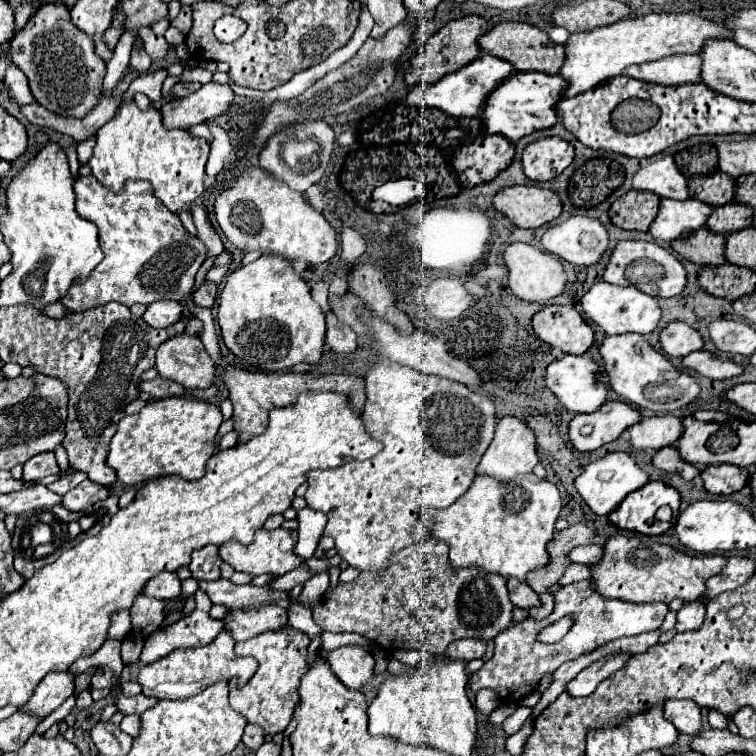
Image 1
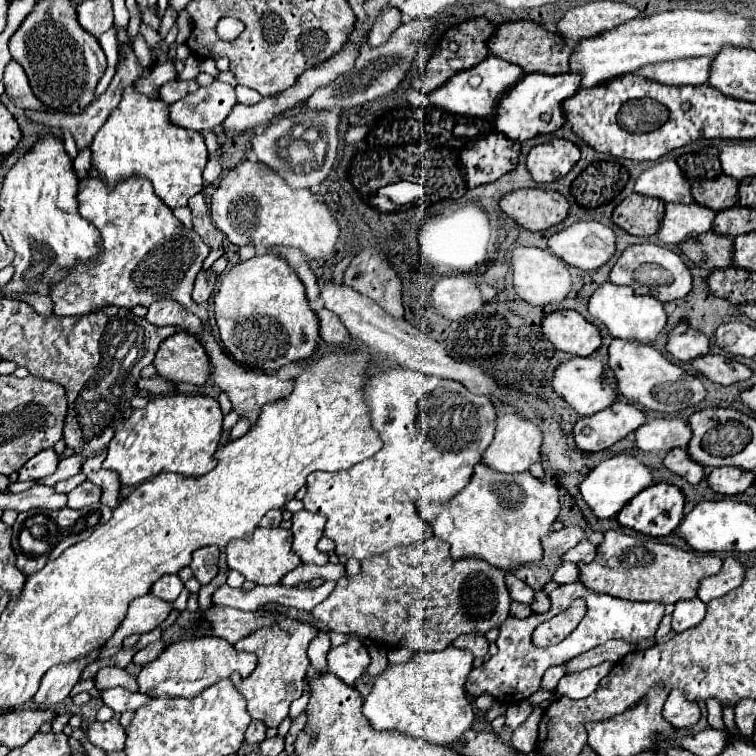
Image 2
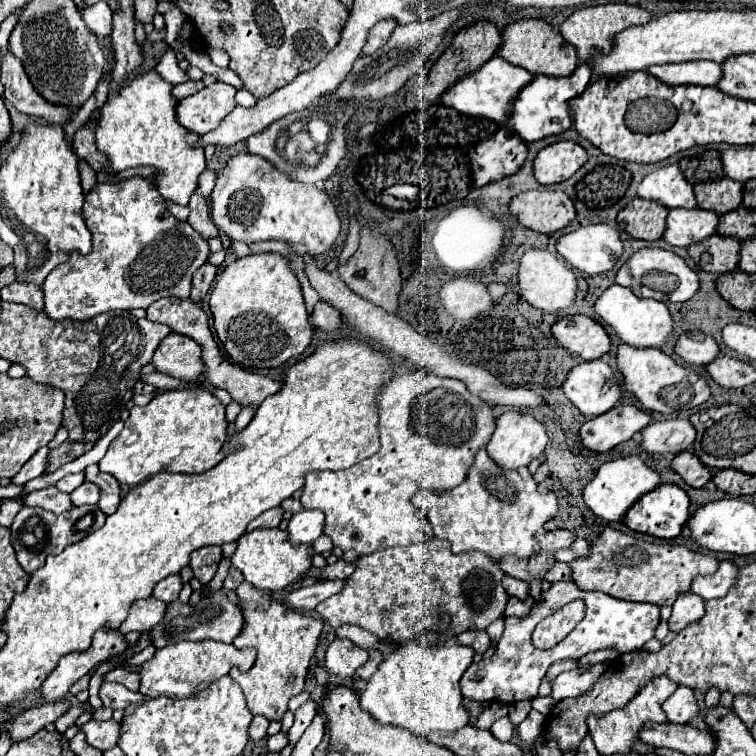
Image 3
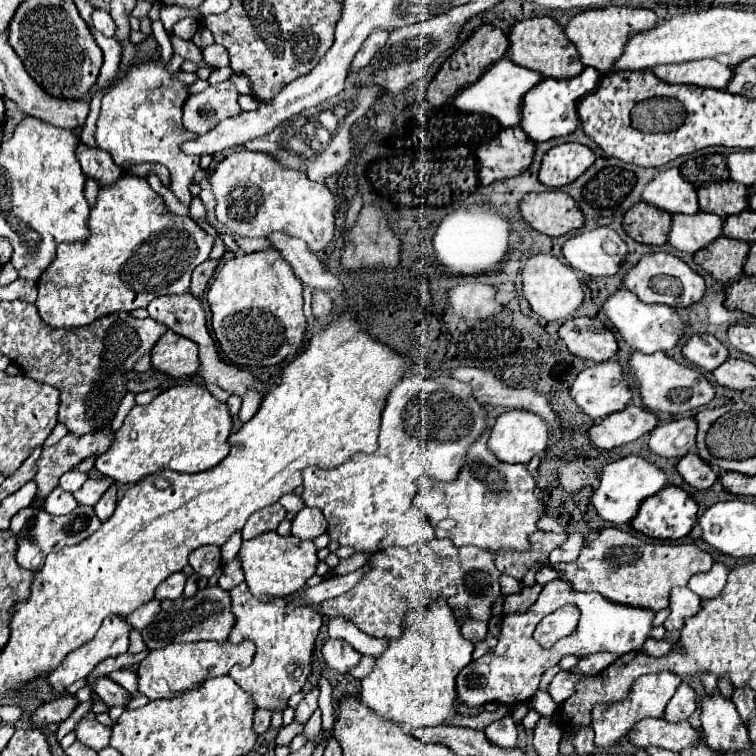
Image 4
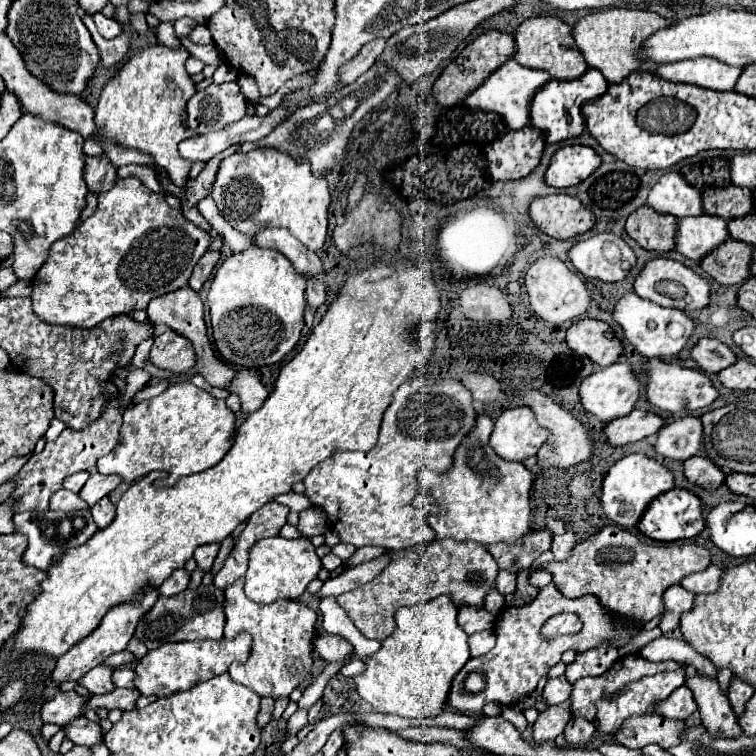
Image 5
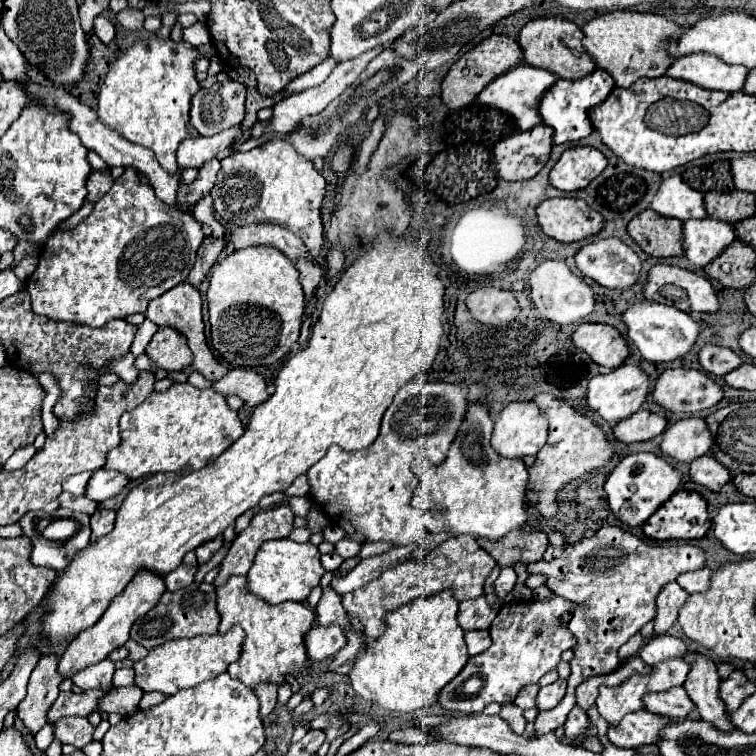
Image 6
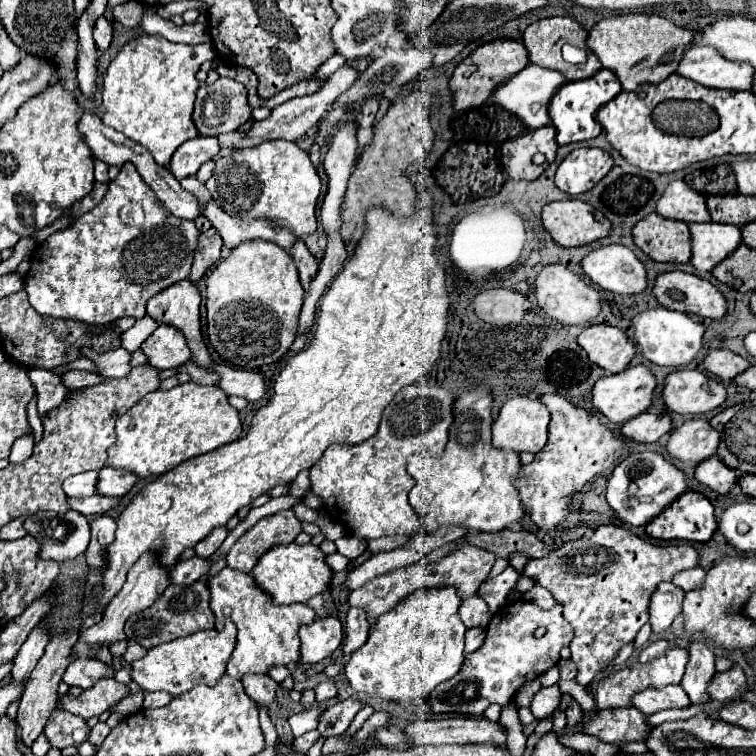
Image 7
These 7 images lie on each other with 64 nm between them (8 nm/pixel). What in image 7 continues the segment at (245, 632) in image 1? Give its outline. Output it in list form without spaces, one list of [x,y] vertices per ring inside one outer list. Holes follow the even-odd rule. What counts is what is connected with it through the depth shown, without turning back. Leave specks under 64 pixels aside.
[[[202,580],[194,582],[190,588],[188,586],[170,584],[162,592],[162,596],[150,608],[146,608],[146,610],[142,610],[138,614],[132,614],[126,620],[126,624],[124,624],[126,638],[128,640],[130,638],[136,640],[144,648],[154,648],[158,644],[176,640],[176,638],[186,636],[186,634],[192,634],[196,630],[214,628],[214,614],[212,614],[208,602],[210,602],[210,590],[208,590],[206,582],[202,582]]]

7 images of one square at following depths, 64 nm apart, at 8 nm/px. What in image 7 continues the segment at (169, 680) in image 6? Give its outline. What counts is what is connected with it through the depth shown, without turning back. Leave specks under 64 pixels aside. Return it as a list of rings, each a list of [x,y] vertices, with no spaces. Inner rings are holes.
[[[226,620],[224,630],[200,630],[192,636],[176,638],[172,642],[150,648],[148,654],[132,662],[132,680],[148,692],[164,690],[172,696],[192,690],[196,684],[216,684],[226,674],[226,664],[236,646],[236,626]]]

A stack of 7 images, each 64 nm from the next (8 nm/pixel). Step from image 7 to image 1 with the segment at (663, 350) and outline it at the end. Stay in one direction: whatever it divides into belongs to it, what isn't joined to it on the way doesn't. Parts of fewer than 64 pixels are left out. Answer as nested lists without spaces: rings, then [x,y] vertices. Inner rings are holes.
[[[598,282],[594,284],[582,298],[582,308],[586,312],[586,316],[596,322],[598,326],[604,328],[604,332],[610,334],[628,334],[628,332],[636,332],[636,334],[650,334],[656,330],[658,322],[660,322],[660,306],[658,300],[654,296],[648,296],[640,290],[636,290],[634,286],[612,286],[608,282]]]

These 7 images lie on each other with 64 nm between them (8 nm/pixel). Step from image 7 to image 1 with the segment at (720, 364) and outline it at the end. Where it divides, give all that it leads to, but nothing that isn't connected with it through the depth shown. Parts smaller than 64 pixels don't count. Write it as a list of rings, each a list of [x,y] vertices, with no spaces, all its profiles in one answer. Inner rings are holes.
[[[684,322],[668,324],[660,334],[660,344],[662,344],[664,352],[672,358],[684,358],[690,352],[704,348],[702,336]]]

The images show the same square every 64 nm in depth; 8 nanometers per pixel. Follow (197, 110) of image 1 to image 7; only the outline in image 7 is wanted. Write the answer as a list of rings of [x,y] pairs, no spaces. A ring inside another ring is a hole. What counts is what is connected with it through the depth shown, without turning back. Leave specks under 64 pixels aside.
[[[218,78],[214,84],[202,84],[194,100],[194,124],[202,136],[218,136],[238,130],[244,122],[250,120],[252,108],[248,106],[244,84],[232,78]]]

